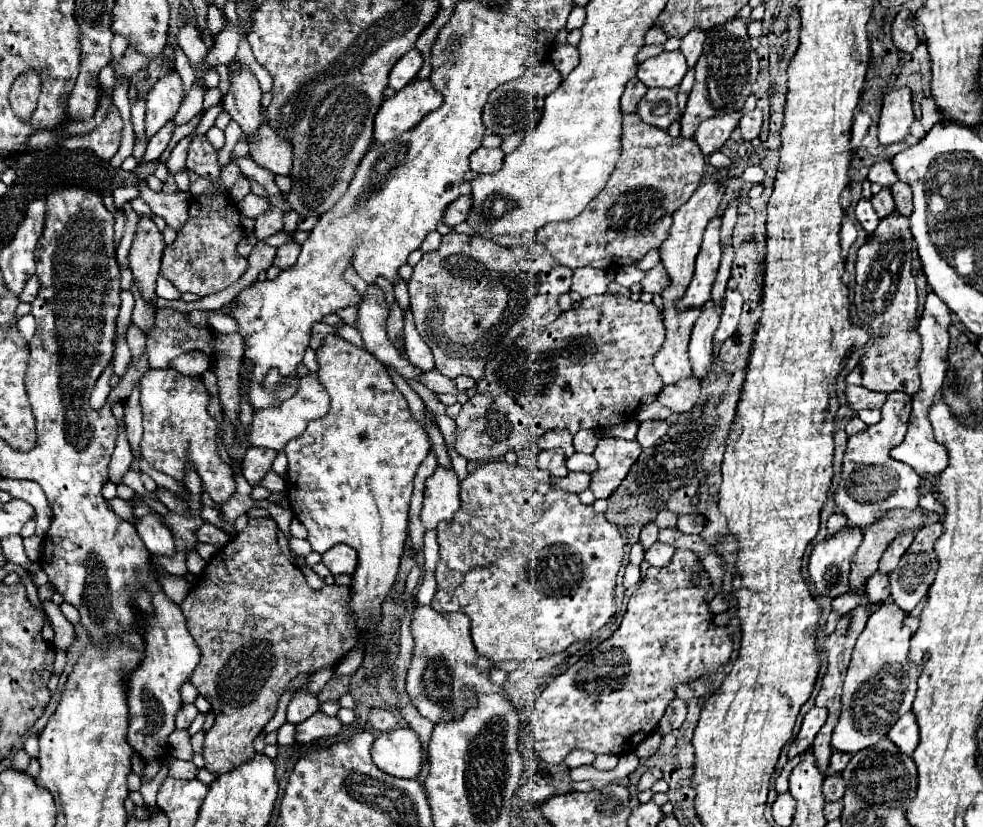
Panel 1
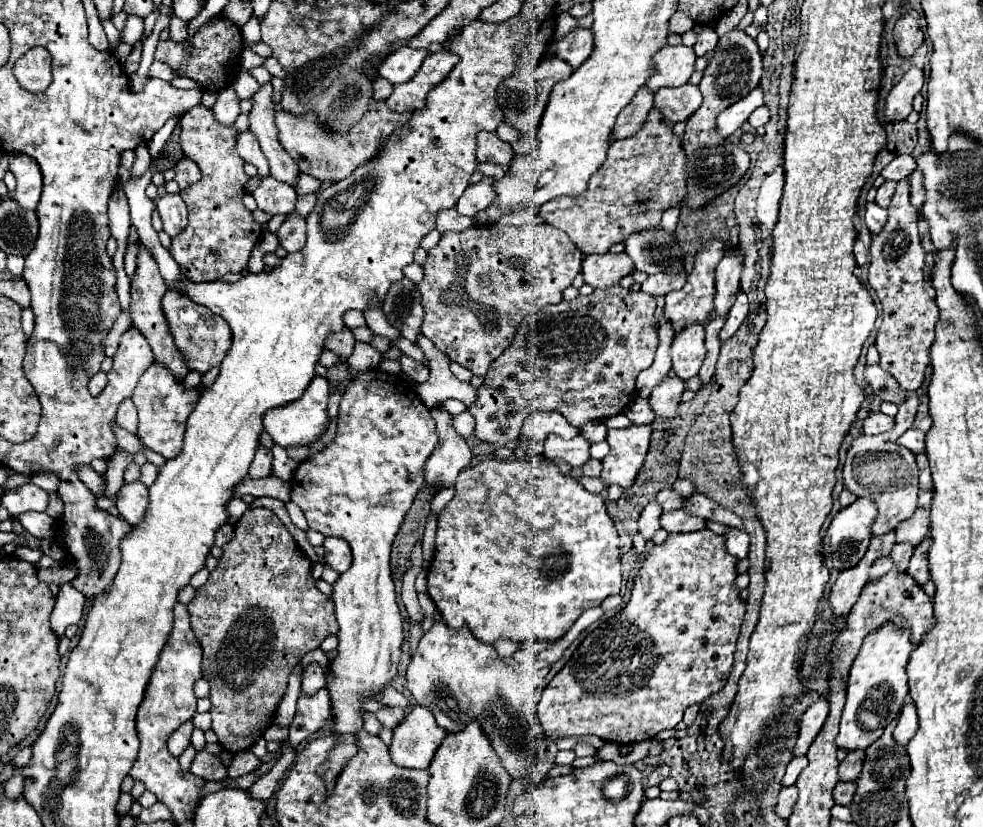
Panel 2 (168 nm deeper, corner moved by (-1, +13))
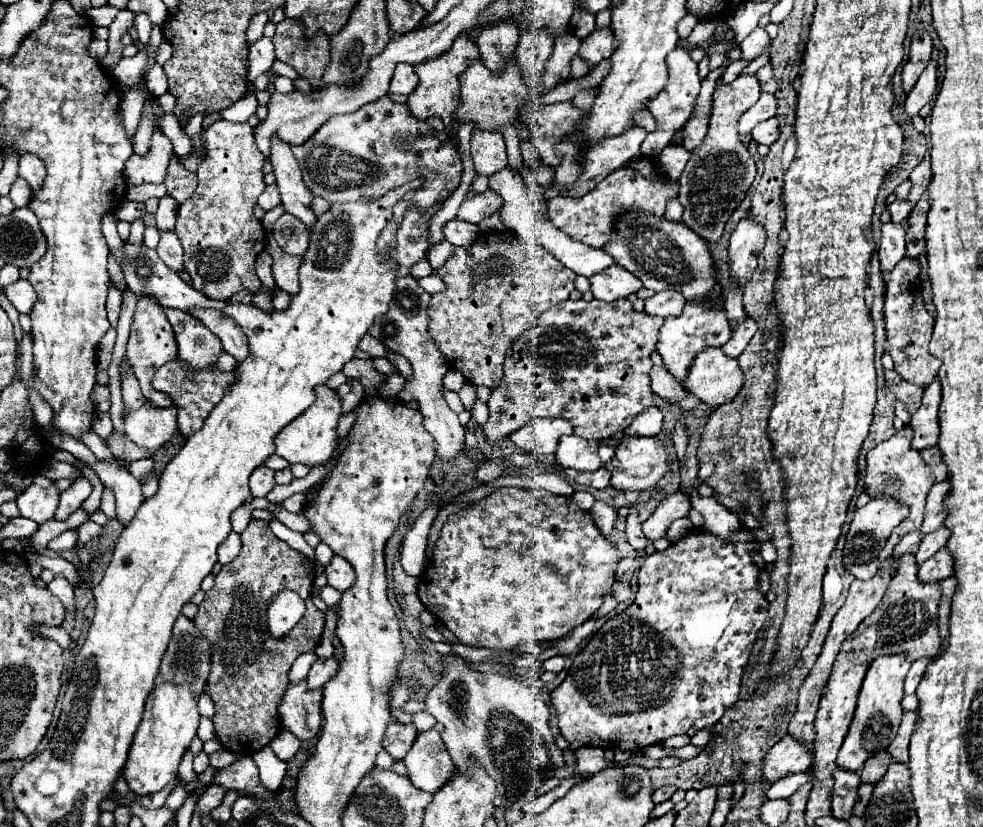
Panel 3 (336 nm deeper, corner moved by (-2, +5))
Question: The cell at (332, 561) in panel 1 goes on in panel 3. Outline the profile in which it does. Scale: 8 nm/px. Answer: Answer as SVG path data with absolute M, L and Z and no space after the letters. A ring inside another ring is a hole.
M333 556L331 564L325 568L325 574L327 574L329 586L333 586L339 592L345 592L345 590L349 590L355 584L353 566L341 556Z

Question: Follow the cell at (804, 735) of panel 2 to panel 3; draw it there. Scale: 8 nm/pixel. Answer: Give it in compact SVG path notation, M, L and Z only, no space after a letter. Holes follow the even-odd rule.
M785 736L781 742L777 742L763 760L763 780L773 784L789 774L807 772L811 766L811 754L795 742L793 738Z

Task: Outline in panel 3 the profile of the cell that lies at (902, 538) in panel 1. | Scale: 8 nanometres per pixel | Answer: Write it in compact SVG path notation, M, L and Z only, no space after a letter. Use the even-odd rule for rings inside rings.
M943 480L939 484L933 486L933 490L927 496L927 508L925 508L925 522L921 524L921 532L923 534L931 534L933 530L937 530L945 518L947 518L947 508L945 508L945 498L951 492L951 484L949 480Z

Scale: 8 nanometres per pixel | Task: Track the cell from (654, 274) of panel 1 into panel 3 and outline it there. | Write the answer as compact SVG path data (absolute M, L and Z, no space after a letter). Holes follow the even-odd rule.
M667 290L667 292L659 292L653 298L645 300L645 312L651 316L679 316L681 310L685 306L685 298L681 298L681 294L677 294L675 290Z

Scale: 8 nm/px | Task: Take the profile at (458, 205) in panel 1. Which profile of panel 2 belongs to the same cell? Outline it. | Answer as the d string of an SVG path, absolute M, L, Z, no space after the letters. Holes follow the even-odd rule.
M482 178L478 184L470 184L460 196L456 210L464 216L474 216L476 212L488 208L494 202L496 194L492 190L492 178Z

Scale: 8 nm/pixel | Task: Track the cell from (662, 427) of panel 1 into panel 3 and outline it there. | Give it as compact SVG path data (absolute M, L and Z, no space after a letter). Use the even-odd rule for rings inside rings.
M653 366L649 370L649 376L651 376L651 390L659 398L663 398L663 400L671 400L671 398L681 400L681 398L687 396L687 390L677 386L677 382L673 382L671 374L663 366Z

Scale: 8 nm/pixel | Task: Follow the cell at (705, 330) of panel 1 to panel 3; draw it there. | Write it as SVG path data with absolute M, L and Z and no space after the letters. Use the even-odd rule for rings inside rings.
M751 216L735 226L729 242L729 268L731 278L739 284L745 284L755 272L757 256L765 246L765 238L765 228Z

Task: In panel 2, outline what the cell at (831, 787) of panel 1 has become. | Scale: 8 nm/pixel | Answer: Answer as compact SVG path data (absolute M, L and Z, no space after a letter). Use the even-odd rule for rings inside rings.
M852 750L852 752L848 752L848 756L838 764L838 778L842 782L856 780L858 774L860 774L862 760L864 760L864 750Z

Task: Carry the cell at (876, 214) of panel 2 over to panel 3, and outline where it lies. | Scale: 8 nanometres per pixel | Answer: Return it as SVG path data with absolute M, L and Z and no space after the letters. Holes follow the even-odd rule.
M883 224L881 228L881 244L879 244L881 272L891 272L899 260L905 258L905 230L901 224Z

